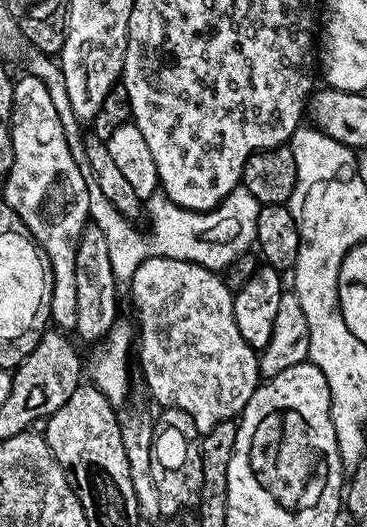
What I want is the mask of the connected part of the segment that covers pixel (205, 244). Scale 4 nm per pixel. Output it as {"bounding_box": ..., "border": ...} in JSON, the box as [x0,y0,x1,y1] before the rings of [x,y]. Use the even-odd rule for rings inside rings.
{"bounding_box":[84,174,262,281],"border":[[[88,174],[84,181],[88,187],[88,214],[91,223],[97,224],[106,234],[106,246],[110,246],[110,266],[114,266],[117,281],[131,281],[134,270],[146,258],[165,256],[175,260],[188,260],[204,268],[227,270],[230,262],[253,247],[256,238],[256,223],[262,205],[243,186],[237,186],[223,202],[209,212],[195,212],[178,206],[170,197],[157,194],[146,202],[146,216],[152,219],[152,229],[140,233],[133,221],[123,216],[102,194],[97,180]]]}

